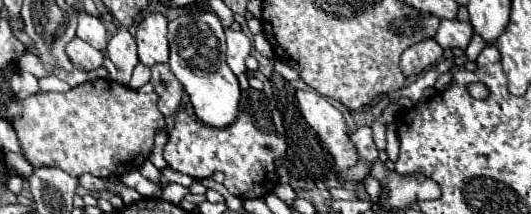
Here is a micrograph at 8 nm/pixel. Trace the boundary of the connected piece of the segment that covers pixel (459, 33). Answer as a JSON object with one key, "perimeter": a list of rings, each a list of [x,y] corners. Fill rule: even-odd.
{"perimeter":[[[444,19],[434,35],[434,41],[444,49],[444,51],[450,51],[450,49],[464,49],[472,39],[472,25],[466,21],[448,21]]]}

